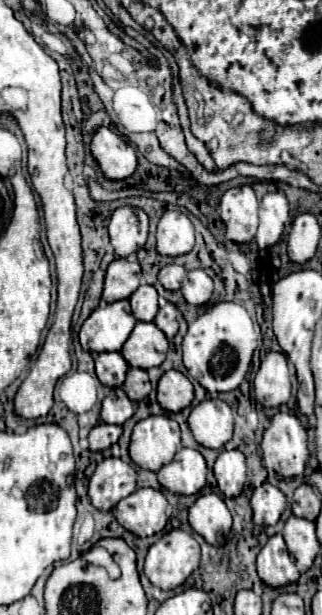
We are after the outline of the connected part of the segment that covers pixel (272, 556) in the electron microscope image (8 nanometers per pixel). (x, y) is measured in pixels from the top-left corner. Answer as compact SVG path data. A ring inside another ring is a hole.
M275 534L267 540L257 556L256 570L269 588L281 588L299 580L299 570L295 568L281 534Z

